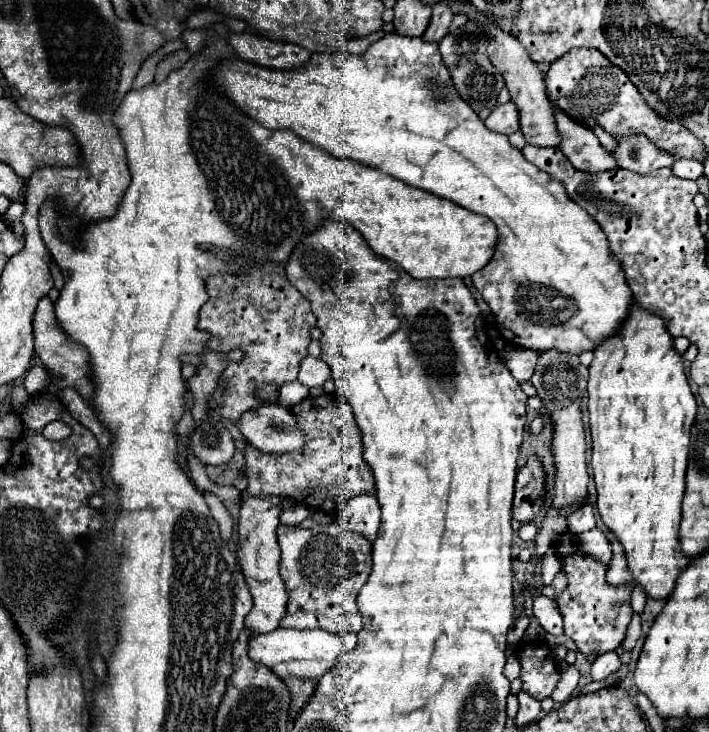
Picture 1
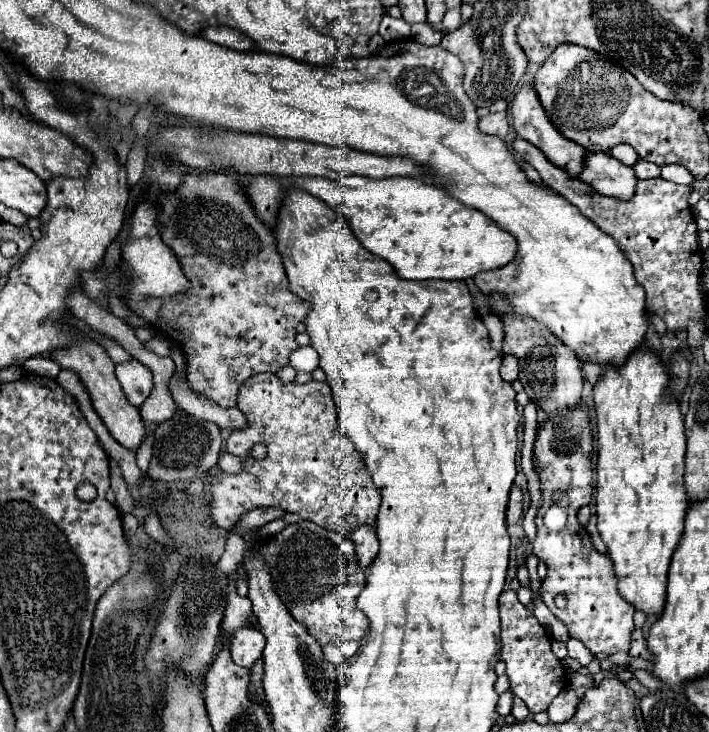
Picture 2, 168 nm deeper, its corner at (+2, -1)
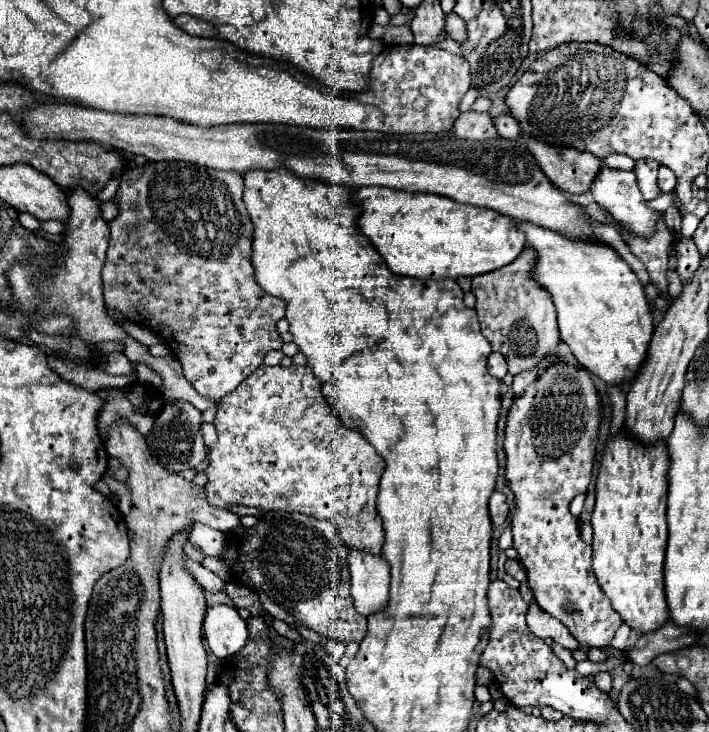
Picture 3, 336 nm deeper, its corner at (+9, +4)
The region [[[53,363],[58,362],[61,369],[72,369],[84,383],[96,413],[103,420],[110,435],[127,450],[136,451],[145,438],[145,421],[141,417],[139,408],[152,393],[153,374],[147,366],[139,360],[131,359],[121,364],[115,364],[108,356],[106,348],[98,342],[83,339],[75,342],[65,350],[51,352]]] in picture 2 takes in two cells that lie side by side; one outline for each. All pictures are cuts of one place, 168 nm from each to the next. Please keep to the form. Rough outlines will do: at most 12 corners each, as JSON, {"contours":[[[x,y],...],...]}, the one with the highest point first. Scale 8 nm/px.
{"contours":[[[83,339],[52,351],[77,372],[110,435],[127,450],[145,438],[139,408],[128,402],[115,362]],[[139,360],[114,366],[128,402],[140,408],[153,374]]]}

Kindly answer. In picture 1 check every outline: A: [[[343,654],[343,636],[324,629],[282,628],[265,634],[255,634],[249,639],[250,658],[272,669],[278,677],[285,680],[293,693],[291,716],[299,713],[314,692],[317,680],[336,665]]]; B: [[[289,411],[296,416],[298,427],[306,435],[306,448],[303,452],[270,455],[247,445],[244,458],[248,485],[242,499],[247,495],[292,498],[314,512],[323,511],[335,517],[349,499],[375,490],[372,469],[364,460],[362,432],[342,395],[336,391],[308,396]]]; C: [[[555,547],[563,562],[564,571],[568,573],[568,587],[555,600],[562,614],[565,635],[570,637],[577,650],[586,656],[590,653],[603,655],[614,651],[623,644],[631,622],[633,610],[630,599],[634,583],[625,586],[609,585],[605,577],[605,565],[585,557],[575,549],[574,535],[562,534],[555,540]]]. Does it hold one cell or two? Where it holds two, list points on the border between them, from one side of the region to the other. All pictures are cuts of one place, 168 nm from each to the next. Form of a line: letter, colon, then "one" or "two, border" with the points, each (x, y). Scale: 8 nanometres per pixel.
A: two, border (284, 679), (287, 676), (291, 676), (300, 680), (316, 680)
B: one
C: one

